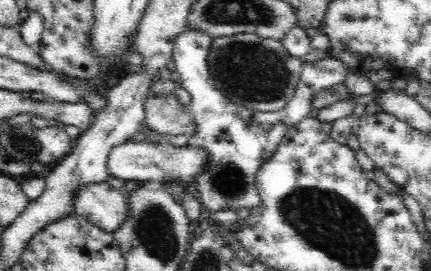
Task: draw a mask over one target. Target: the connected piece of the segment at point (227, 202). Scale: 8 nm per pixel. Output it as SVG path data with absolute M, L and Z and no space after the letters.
M185 25L175 36L170 59L179 73L180 87L190 95L187 106L196 123L195 133L185 140L188 145L206 151L206 166L195 179L195 188L205 215L219 212L223 208L238 210L239 207L261 207L262 200L255 182L263 163L275 153L287 130L307 117L314 93L343 84L349 77L347 67L335 58L304 61L297 90L281 109L266 112L246 109L233 103L216 89L207 61L208 50L215 38L207 35L207 32L192 31Z

